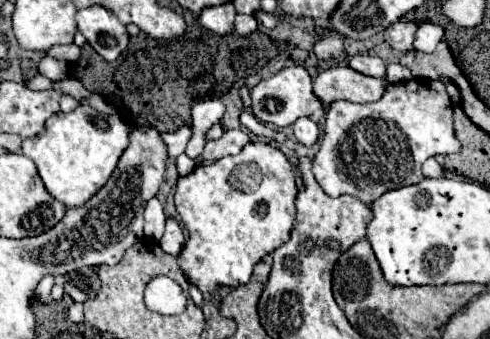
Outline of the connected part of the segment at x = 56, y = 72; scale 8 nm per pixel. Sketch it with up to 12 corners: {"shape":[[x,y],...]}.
{"shape":[[51,55],[38,64],[49,79],[65,79],[67,65]]}

